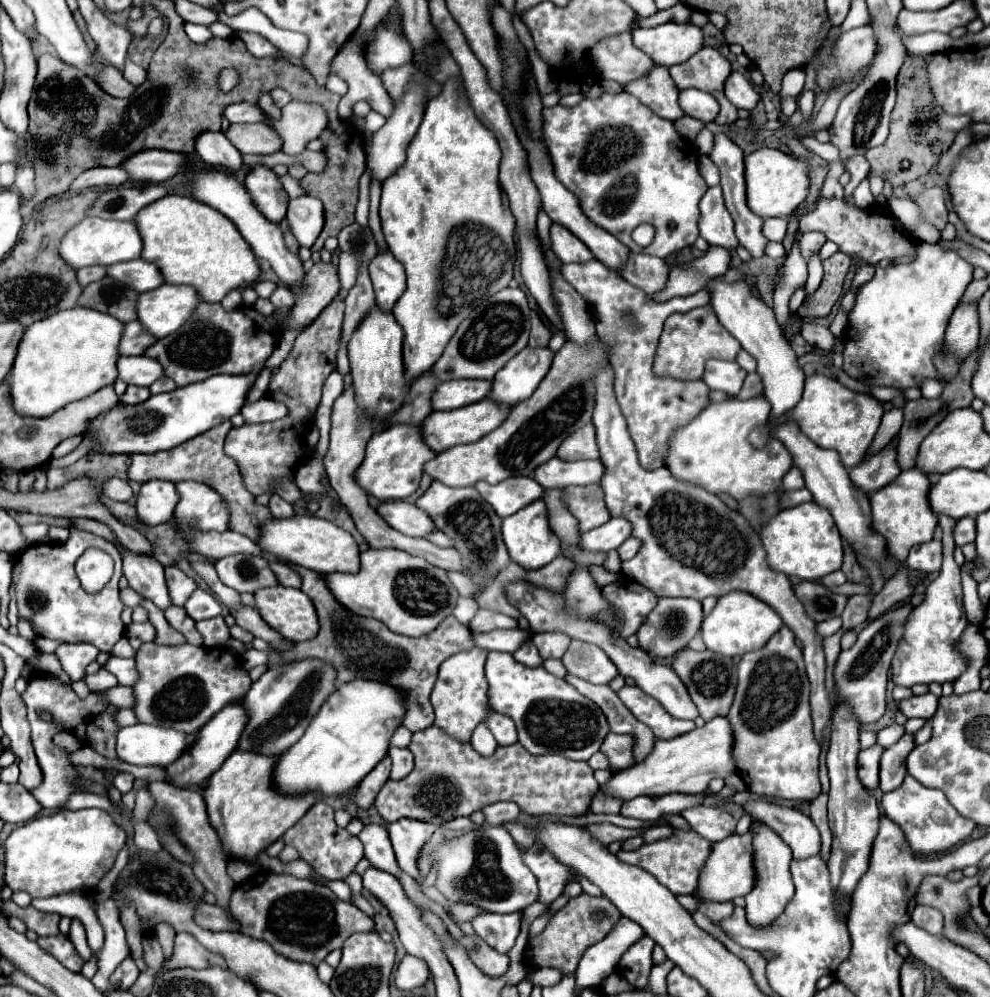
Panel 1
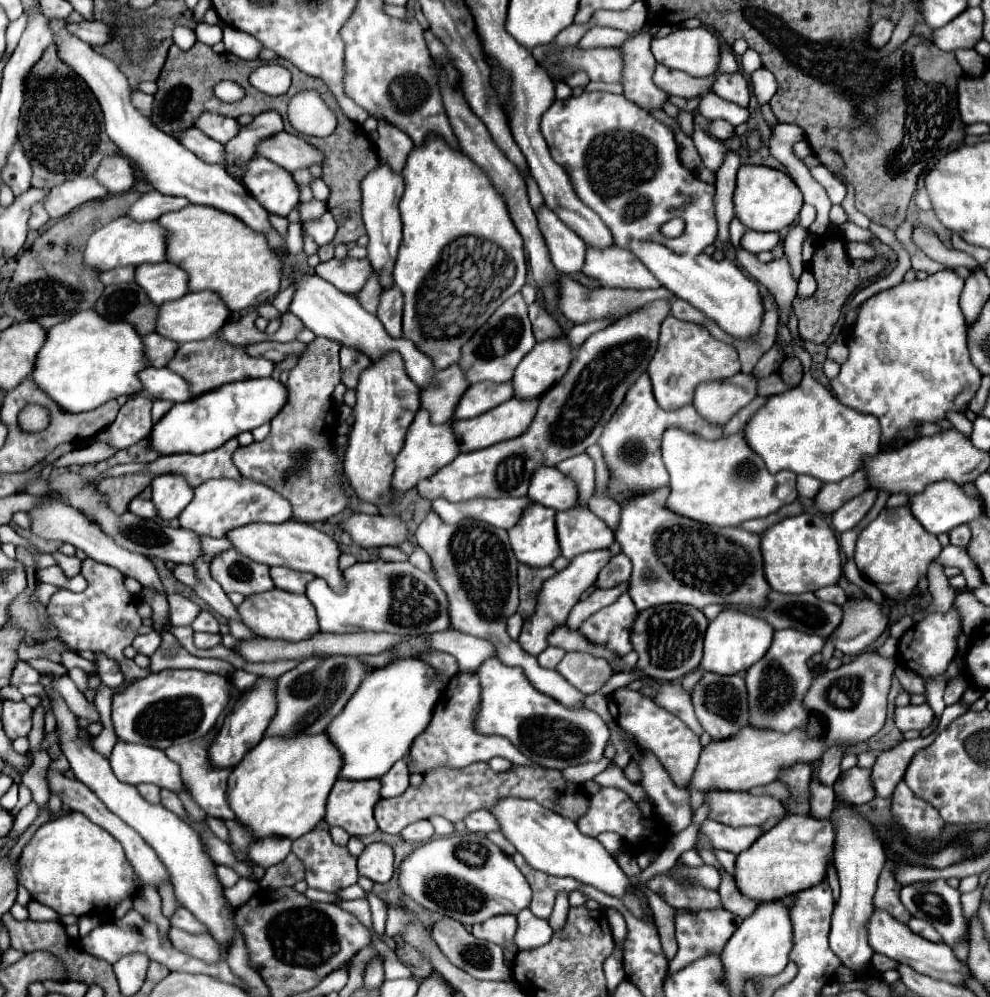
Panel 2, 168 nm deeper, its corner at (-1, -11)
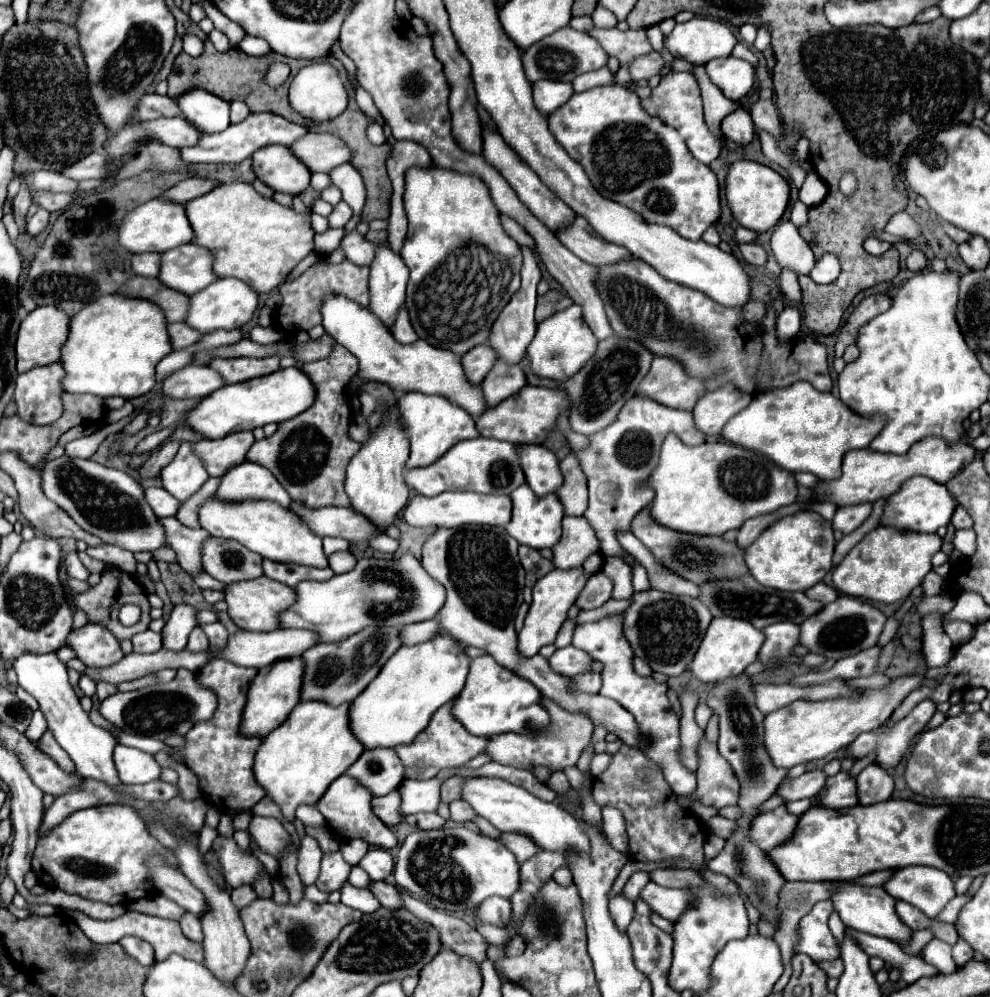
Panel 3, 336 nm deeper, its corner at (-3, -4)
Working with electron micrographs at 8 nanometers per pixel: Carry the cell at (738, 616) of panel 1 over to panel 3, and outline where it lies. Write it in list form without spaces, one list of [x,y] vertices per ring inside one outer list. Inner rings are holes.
[[[732,616],[714,618],[700,642],[700,648],[690,664],[690,672],[704,684],[716,684],[730,676],[738,676],[758,658],[758,650],[764,642],[764,632],[752,628],[748,620],[736,620]]]

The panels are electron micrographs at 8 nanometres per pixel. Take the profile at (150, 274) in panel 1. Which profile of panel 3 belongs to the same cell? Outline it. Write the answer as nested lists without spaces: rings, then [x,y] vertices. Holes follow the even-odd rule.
[[[190,242],[190,244],[176,246],[164,252],[162,256],[164,260],[162,260],[162,270],[158,278],[168,288],[174,288],[178,292],[186,292],[188,296],[192,296],[218,280],[212,268],[214,254],[204,246]]]

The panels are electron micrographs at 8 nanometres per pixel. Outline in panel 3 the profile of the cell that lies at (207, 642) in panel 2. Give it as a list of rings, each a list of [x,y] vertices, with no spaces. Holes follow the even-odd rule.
[[[196,626],[188,638],[188,646],[186,646],[190,652],[204,652],[208,648],[208,638],[206,634],[202,632],[200,626]]]

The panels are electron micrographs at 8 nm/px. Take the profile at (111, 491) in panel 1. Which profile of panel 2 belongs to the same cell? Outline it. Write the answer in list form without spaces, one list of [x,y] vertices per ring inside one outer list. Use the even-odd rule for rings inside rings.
[[[134,497],[134,499],[130,501],[128,509],[130,509],[130,511],[134,511],[134,515],[138,515],[138,517],[146,517],[146,519],[156,517],[154,505],[152,505],[150,501],[146,501],[146,499],[140,499],[140,497]]]

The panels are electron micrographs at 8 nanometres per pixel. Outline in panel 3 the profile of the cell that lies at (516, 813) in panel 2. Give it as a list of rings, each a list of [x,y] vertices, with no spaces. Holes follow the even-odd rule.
[[[466,776],[460,790],[462,800],[466,800],[474,812],[486,818],[498,830],[516,830],[520,834],[530,836],[542,850],[576,850],[588,852],[588,836],[576,822],[572,814],[562,810],[556,802],[544,802],[530,794],[528,790],[510,784],[502,778],[486,778],[486,776]]]

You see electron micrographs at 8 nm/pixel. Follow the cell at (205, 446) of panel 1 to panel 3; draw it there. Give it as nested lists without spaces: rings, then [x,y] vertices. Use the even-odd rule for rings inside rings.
[[[236,432],[218,440],[202,440],[194,446],[194,452],[204,460],[210,476],[222,476],[232,466],[242,464],[252,444],[252,432]]]

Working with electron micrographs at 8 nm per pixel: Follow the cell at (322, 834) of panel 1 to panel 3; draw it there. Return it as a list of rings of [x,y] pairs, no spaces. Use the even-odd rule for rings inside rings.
[[[340,852],[324,854],[322,868],[320,868],[320,876],[316,880],[316,886],[322,892],[340,890],[340,886],[348,880],[348,874],[350,874],[350,864],[344,862],[344,858],[342,858]]]

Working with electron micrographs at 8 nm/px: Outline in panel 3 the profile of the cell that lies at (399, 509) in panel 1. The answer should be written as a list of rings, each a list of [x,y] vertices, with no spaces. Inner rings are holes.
[[[294,502],[288,508],[292,514],[296,514],[314,534],[320,538],[334,536],[334,538],[344,538],[348,542],[356,540],[370,540],[376,536],[376,528],[364,516],[350,508],[310,508],[302,502]]]

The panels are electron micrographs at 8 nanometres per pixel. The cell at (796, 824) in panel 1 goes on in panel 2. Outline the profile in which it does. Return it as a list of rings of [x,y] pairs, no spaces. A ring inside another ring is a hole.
[[[714,791],[706,799],[710,803],[710,819],[730,827],[760,827],[772,817],[786,817],[786,807],[770,795],[754,797],[740,791]]]

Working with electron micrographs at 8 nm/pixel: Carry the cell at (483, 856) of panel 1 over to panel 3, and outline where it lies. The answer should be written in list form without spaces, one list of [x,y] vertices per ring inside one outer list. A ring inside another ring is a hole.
[[[456,826],[408,834],[398,850],[394,876],[400,888],[416,894],[432,908],[454,912],[472,910],[488,896],[510,898],[520,884],[520,866],[514,854],[498,840],[480,836],[466,826]]]

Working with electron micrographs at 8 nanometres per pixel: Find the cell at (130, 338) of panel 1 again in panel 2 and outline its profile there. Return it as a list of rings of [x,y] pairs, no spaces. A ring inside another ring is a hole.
[[[158,333],[144,335],[142,343],[144,343],[144,355],[152,367],[164,367],[172,359],[174,351],[180,347],[178,343],[170,343],[168,339],[162,339]]]

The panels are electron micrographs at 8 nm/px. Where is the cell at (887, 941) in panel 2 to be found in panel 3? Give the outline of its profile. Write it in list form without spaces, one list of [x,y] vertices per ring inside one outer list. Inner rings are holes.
[[[838,882],[838,886],[832,890],[830,900],[834,902],[834,910],[840,914],[840,920],[850,928],[856,928],[856,930],[872,934],[872,936],[890,938],[900,946],[906,946],[912,938],[912,930],[904,928],[900,924],[900,920],[896,920],[896,910],[894,910],[896,902],[892,900],[892,896],[888,896],[878,886],[860,886],[860,884],[850,884],[850,882]]]

